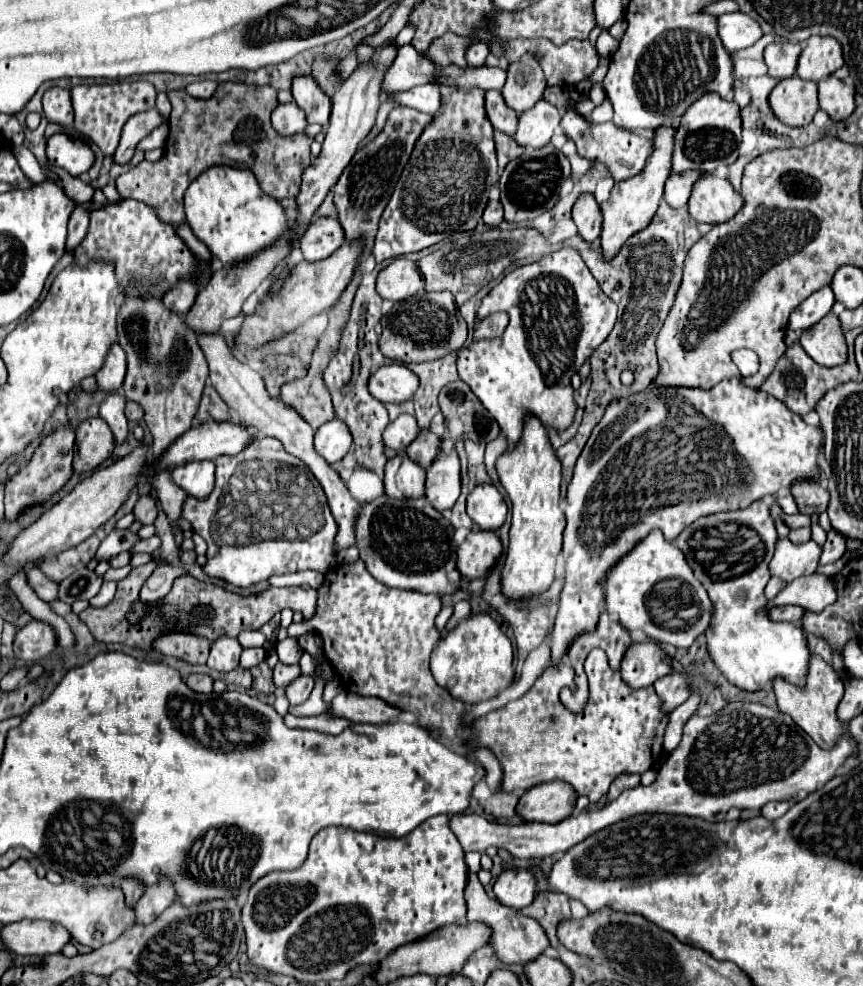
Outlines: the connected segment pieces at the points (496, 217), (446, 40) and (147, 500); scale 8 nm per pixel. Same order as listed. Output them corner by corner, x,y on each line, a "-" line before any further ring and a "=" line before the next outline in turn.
497,193
491,195
491,199
489,199
489,203
483,211
483,221
491,227
497,227
503,221
503,207
501,207
501,201
499,201
=
443,35
441,39
435,39
433,45
429,47
429,51
425,51
425,55
429,59
433,59
439,65
449,65
449,63
457,63
461,67
465,67
465,45
469,43
469,39
459,37
459,35
=
145,495
145,497
139,497
139,501
135,503
133,507
133,515
135,515
135,521
141,523
141,525
151,525
157,517
157,505
155,505
155,499
151,495

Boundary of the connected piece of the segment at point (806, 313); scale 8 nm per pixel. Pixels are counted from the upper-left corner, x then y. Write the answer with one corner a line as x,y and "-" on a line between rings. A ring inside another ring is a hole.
823,287
821,291
809,295
789,317
789,329
791,331
803,331
813,327
819,319
823,319
829,309
833,307
835,297
831,287

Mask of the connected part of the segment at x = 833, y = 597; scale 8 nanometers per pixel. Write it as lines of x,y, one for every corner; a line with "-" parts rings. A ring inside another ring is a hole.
813,573
809,577
791,581
773,601
769,601
769,607
795,603
805,607
807,611
821,613
827,605
833,605
835,601
837,601
837,591
833,579
821,573

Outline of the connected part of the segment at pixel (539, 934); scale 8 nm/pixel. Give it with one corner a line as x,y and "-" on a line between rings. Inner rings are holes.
469,873
467,877
467,887
465,887
465,901
467,901
467,921
481,921
491,929
491,939
489,945
493,947
495,957
509,965
509,963
521,963
525,965
527,961
533,961
535,957
541,955
541,951
549,945
549,939
543,931
543,927
531,919
521,915
517,909
509,909
505,905
501,905
497,899
487,897
483,885
477,879
477,873

